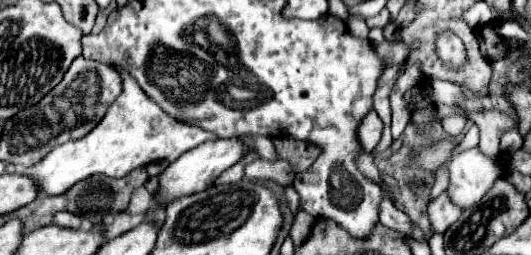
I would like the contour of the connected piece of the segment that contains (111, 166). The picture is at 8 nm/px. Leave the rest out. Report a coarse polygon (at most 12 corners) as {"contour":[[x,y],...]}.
{"contour":[[123,75],[83,139],[25,175],[61,195],[93,175],[121,179],[217,137],[171,119]]}

